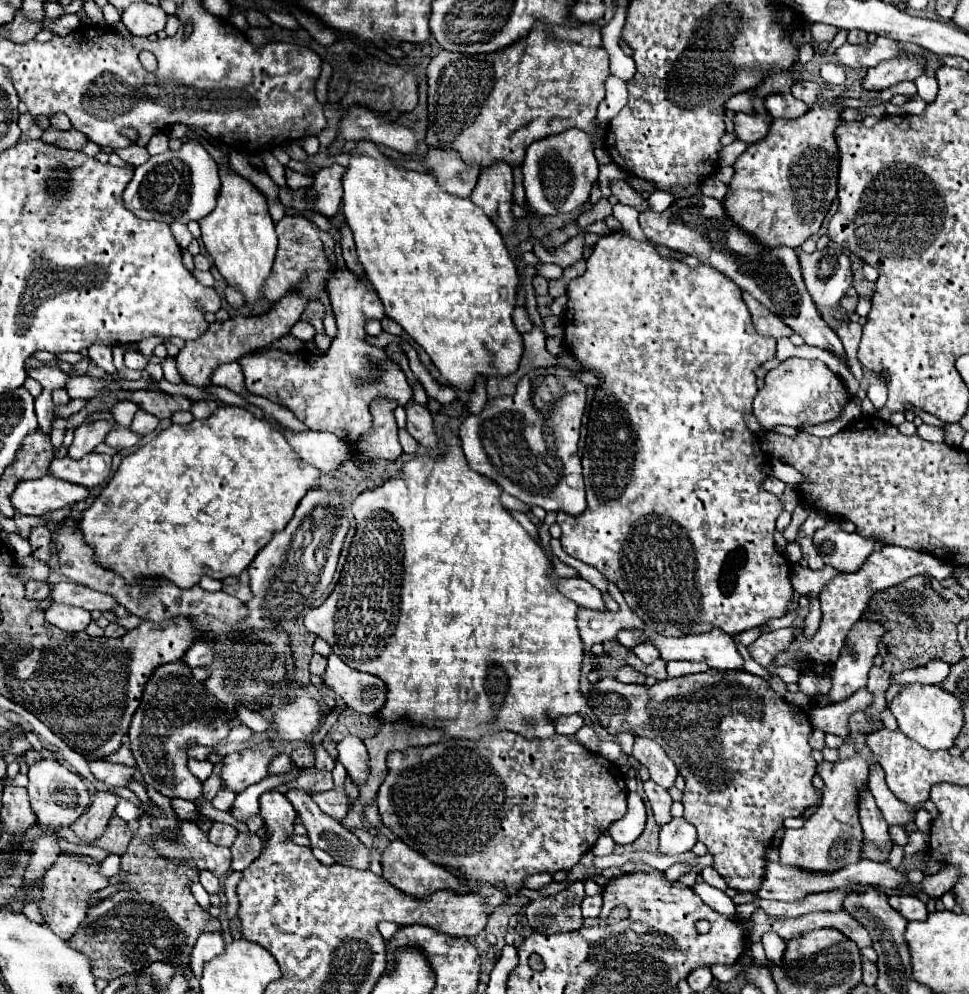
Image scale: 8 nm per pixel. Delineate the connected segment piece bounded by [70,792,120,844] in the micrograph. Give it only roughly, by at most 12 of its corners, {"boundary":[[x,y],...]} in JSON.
{"boundary":[[98,792],[70,826],[80,844],[104,834],[118,800]]}

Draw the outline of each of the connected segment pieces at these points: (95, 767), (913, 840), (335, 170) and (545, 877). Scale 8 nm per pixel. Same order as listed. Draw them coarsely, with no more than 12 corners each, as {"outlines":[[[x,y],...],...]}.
{"outlines":[[[90,762],[98,780],[110,786],[128,786],[134,768]],[[912,832],[904,854],[912,856],[920,848],[928,848],[930,836]],[[340,164],[322,168],[314,176],[314,206],[332,218],[342,198]],[[532,874],[524,878],[524,886],[540,890],[552,882],[550,874]]]}

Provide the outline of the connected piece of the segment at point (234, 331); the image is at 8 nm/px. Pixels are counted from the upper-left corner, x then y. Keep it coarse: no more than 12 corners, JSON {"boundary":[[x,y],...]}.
{"boundary":[[280,298],[266,314],[210,324],[176,356],[186,384],[286,336],[308,300]]}

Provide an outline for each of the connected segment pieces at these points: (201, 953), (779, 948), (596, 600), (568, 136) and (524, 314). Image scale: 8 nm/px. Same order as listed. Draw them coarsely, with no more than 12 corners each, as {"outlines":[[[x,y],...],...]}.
{"outlines":[[[202,934],[194,946],[192,974],[222,952],[220,934]],[[766,932],[762,944],[768,964],[782,964],[786,942]],[[562,578],[556,588],[578,606],[604,612],[600,590],[582,578]],[[590,134],[528,146],[526,204],[538,216],[588,202],[598,180]],[[516,308],[512,318],[520,334],[534,328],[528,310]]]}

